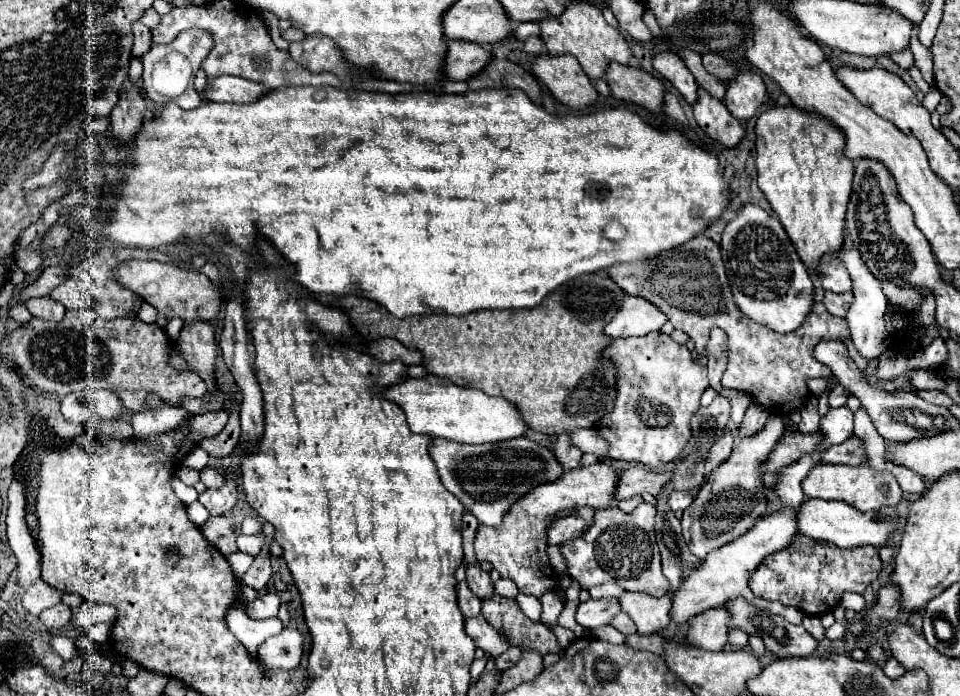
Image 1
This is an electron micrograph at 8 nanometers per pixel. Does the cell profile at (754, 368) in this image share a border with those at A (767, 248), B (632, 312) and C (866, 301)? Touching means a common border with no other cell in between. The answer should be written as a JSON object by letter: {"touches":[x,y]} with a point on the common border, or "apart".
{"A":{"touches":[745,314]},"B":{"touches":[650,302]},"C":{"touches":[848,327]}}

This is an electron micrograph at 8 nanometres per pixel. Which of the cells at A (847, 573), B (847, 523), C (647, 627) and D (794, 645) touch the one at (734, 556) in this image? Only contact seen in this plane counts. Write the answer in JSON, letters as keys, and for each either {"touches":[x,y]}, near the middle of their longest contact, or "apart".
{"A":{"touches":[768,599]},"B":{"touches":[796,521]},"C":{"touches":[670,607]},"D":{"touches":[762,608]}}

